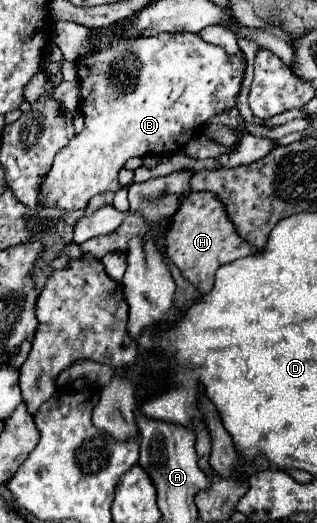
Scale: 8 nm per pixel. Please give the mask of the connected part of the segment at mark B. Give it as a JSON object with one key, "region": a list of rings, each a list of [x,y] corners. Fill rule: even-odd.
{"region":[[[155,34],[139,38],[117,38],[107,48],[89,48],[79,54],[77,76],[79,76],[79,108],[85,116],[85,128],[55,156],[53,168],[47,174],[39,202],[43,208],[61,208],[65,214],[87,206],[91,196],[101,192],[117,192],[117,174],[125,162],[133,156],[163,156],[179,152],[195,134],[207,126],[207,122],[223,110],[235,106],[235,98],[243,80],[245,58],[227,56],[221,46],[205,44],[197,34]],[[199,56],[199,72],[187,70],[187,58]]]}

